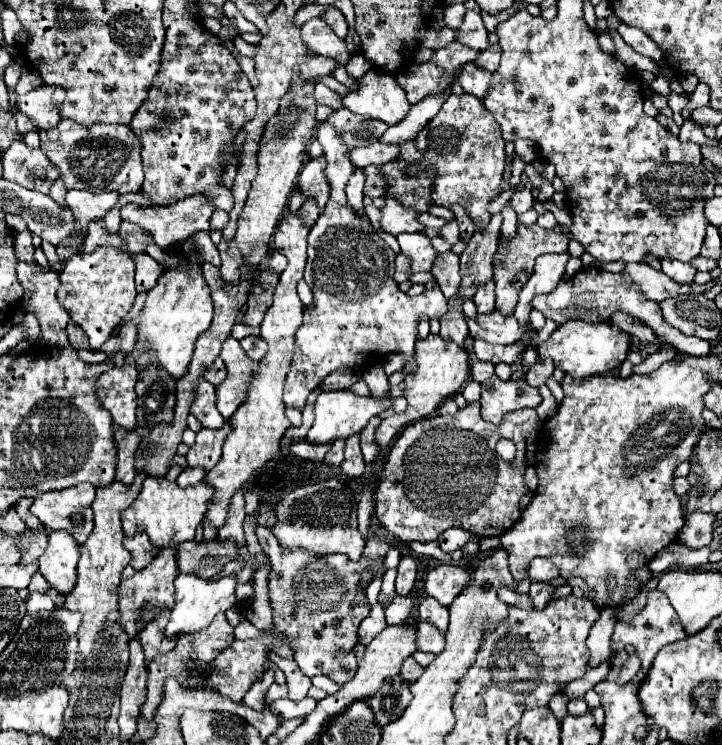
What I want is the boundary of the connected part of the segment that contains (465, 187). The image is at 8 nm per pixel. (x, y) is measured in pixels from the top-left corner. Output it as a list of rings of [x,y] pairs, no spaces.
[[[450,95],[438,115],[416,137],[416,147],[424,153],[424,165],[438,173],[434,179],[432,201],[444,207],[462,203],[478,229],[484,229],[490,221],[488,205],[500,193],[506,159],[504,139],[492,113],[484,109],[478,97]]]

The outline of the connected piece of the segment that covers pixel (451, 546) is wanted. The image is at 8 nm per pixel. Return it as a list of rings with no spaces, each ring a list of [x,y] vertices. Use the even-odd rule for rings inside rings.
[[[454,527],[454,529],[444,531],[444,533],[438,537],[438,545],[440,545],[440,549],[442,549],[444,553],[452,553],[452,551],[460,549],[460,547],[470,539],[470,537],[472,537],[472,539],[478,539],[476,535],[464,531],[464,529]]]

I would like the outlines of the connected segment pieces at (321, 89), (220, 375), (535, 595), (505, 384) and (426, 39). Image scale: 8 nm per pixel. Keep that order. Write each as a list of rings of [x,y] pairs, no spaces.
[[[316,83],[314,98],[316,99],[317,104],[332,107],[332,109],[344,107],[344,105],[342,105],[342,97],[340,97],[336,91],[332,91],[332,89],[328,89],[326,85],[322,85],[322,83]]]
[[[216,361],[216,363],[212,365],[212,369],[210,369],[210,373],[204,375],[204,377],[206,377],[206,381],[210,381],[214,387],[218,387],[218,385],[224,381],[224,377],[226,377],[226,365],[220,363],[220,361]]]
[[[532,581],[530,591],[528,591],[530,599],[534,601],[534,609],[544,609],[546,603],[552,599],[552,593],[554,593],[554,587],[542,581]]]
[[[492,375],[482,383],[482,417],[488,423],[500,423],[504,413],[538,407],[542,401],[538,389],[530,387],[526,381],[500,381]]]
[[[420,27],[420,35],[418,35],[420,43],[432,51],[446,47],[448,43],[452,43],[456,39],[456,31],[454,29],[440,29],[434,31],[432,27]]]

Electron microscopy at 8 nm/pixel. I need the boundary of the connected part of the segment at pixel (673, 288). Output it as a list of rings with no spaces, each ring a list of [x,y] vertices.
[[[628,263],[626,269],[624,269],[624,275],[628,275],[640,287],[640,291],[648,299],[658,301],[658,303],[662,303],[668,297],[676,297],[676,295],[684,295],[684,293],[698,291],[694,285],[674,283],[662,271],[650,267],[646,263]]]

